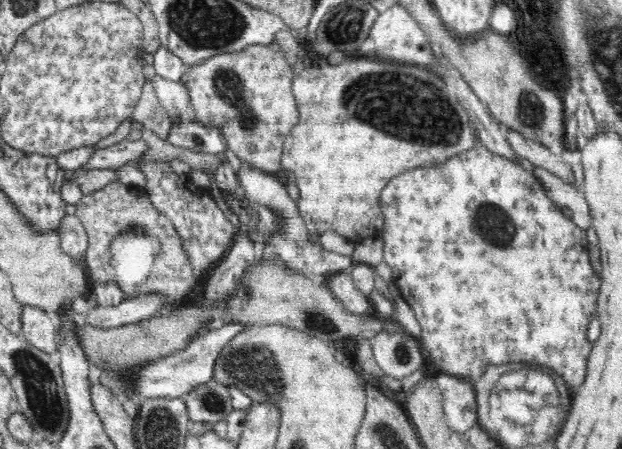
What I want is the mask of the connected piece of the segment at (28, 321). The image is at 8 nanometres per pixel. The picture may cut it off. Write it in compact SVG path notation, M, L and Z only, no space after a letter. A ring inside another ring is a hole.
M22 304L21 336L37 349L50 354L57 349L54 341L56 325L48 317L48 312L33 305Z

